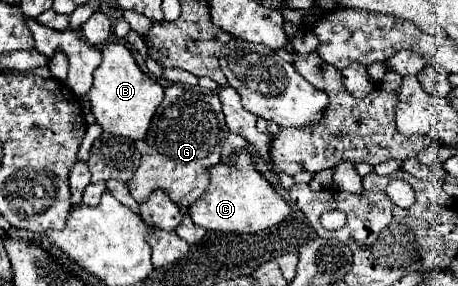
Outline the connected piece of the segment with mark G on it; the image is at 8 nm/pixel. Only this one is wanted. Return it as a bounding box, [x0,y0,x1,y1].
[127,85,229,207]

